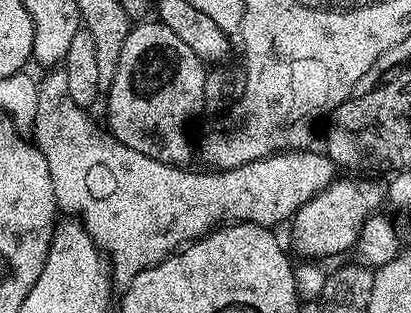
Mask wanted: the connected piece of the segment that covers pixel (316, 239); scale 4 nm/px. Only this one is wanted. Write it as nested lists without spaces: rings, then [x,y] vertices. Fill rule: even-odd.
[[[381,178],[334,179],[311,202],[304,204],[292,218],[293,248],[301,258],[321,258],[317,256],[337,256],[356,245],[363,230],[363,222],[378,211],[381,203],[387,200],[387,184]]]

